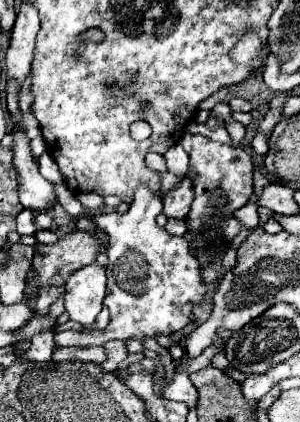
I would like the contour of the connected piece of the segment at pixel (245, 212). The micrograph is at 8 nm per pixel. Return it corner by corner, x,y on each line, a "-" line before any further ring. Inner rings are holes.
248,202
244,207
234,212
234,217
236,217
245,228
252,229
259,223
258,207
256,203

